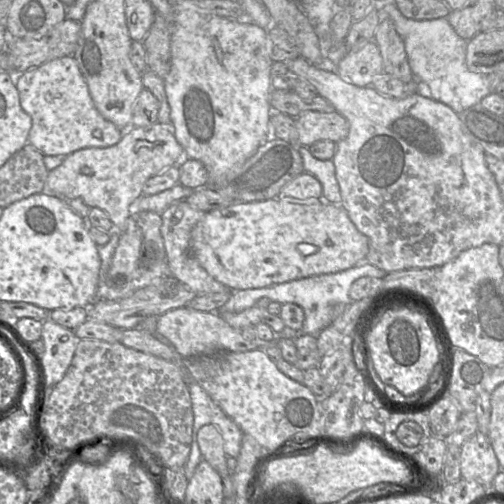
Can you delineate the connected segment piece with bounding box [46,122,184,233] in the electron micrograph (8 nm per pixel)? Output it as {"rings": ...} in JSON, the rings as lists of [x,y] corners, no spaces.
{"rings":[[[154,123],[149,127],[130,127],[127,129],[121,140],[114,146],[106,148],[83,148],[68,155],[63,163],[57,168],[48,172],[46,189],[53,196],[62,197],[65,200],[80,198],[89,207],[97,207],[104,210],[113,224],[121,230],[126,229],[126,221],[130,216],[131,204],[143,195],[146,182],[172,166],[184,148],[177,142],[170,127]]]}

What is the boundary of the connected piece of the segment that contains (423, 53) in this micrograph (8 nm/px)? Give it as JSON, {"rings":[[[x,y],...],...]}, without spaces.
{"rings":[[[392,3],[383,8],[383,18],[389,18],[395,30],[402,38],[412,74],[418,82],[425,83],[429,88],[433,100],[449,106],[454,112],[460,114],[464,110],[480,104],[481,100],[491,94],[486,75],[471,72],[466,64],[467,40],[461,38],[451,26],[447,18],[433,20],[412,20],[406,18]]]}

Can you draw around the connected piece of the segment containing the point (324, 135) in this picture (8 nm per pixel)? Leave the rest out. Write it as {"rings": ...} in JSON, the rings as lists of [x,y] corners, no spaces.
{"rings":[[[306,111],[295,118],[295,127],[298,145],[304,147],[323,140],[338,143],[347,137],[350,129],[346,118],[336,111]]]}

